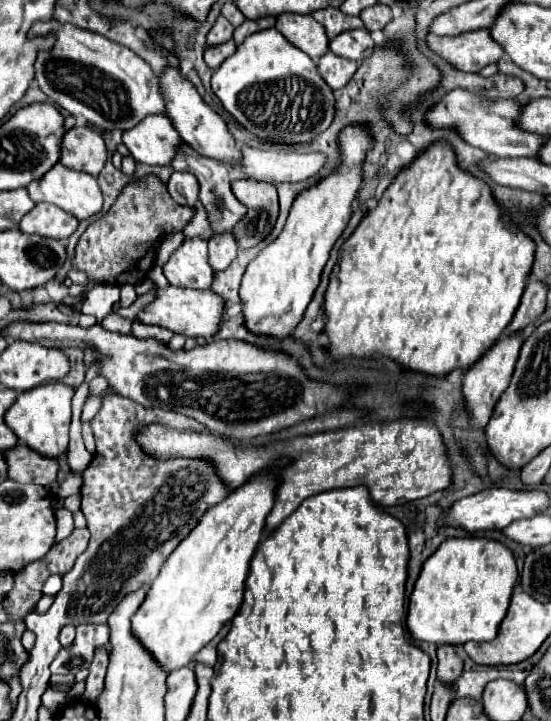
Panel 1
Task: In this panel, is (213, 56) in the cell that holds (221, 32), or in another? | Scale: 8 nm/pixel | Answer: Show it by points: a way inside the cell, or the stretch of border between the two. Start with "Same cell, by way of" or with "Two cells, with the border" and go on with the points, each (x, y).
Two cells, with the border (207, 46), (219, 45), (225, 43), (226, 41), (233, 40)

